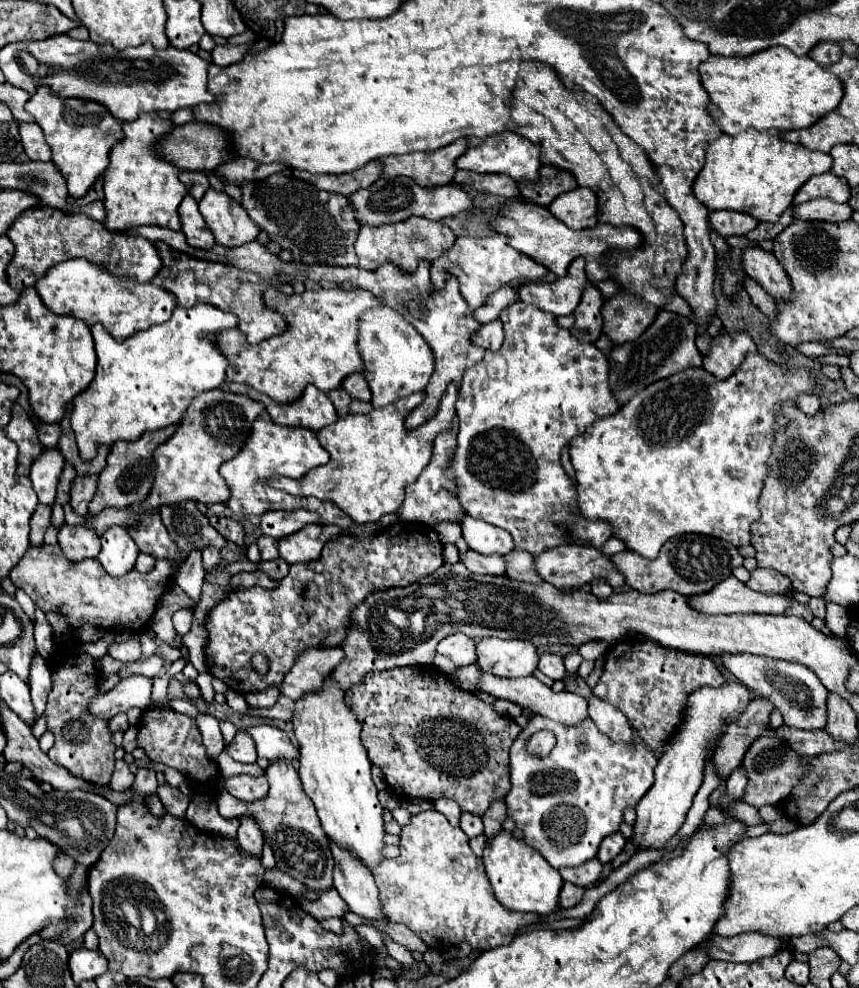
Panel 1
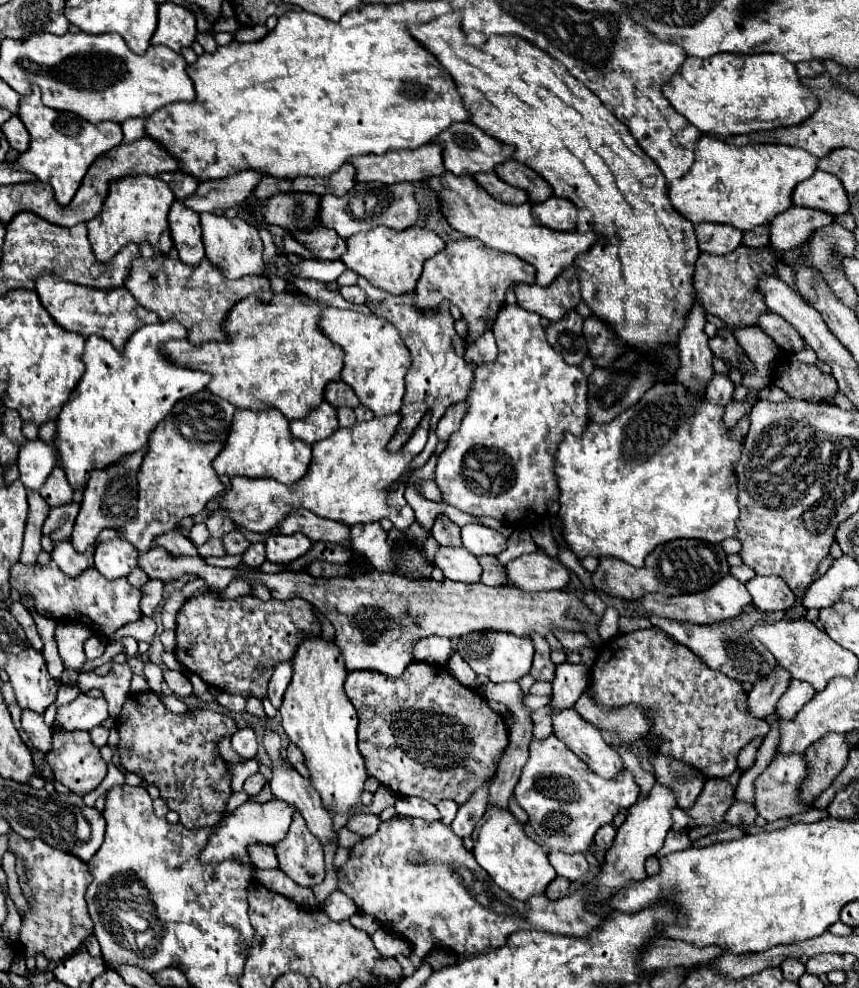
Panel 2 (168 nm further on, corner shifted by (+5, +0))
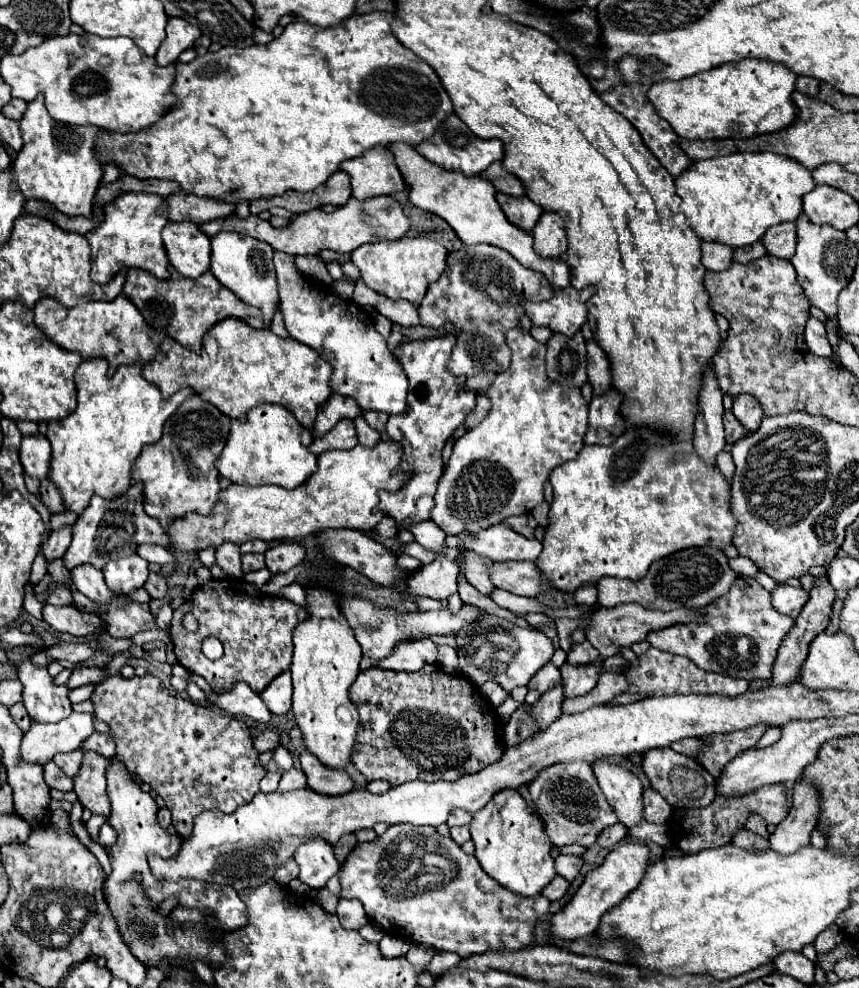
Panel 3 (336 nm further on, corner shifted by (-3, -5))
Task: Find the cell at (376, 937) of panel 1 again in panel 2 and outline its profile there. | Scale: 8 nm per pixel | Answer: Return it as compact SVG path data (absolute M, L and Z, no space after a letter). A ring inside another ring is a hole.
M379 929L379 931L375 931L375 933L371 935L371 939L373 939L377 951L379 951L383 957L395 957L395 955L399 955L399 953L403 953L403 955L409 957L409 955L413 953L409 941L407 941L405 937L401 939L401 935L397 935L397 933L389 933L389 931L385 931L385 929Z

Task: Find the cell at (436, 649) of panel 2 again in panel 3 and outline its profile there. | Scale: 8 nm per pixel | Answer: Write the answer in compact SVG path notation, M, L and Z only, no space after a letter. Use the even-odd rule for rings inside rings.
M419 638L419 640L411 640L411 642L405 642L405 644L397 644L397 648L393 648L393 652L387 656L387 660L381 660L381 666L383 670L405 670L405 672L417 672L421 670L425 664L433 664L437 660L437 644L433 644L429 638Z

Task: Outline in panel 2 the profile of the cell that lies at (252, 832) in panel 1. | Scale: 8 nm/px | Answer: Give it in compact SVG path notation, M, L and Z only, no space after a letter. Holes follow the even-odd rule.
M249 845L249 857L251 857L251 863L259 869L273 869L277 867L277 857L275 857L275 851L271 845Z

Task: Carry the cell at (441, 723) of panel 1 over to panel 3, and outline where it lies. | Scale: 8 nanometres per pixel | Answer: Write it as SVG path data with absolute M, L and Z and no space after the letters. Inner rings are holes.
M425 664L419 672L369 668L353 682L349 698L359 710L359 734L351 762L369 782L387 780L391 786L399 786L411 780L457 780L461 770L449 768L451 756L465 756L465 762L495 762L503 756L503 746L497 740L497 712L493 704L471 680L467 680L467 676L447 674L437 664Z

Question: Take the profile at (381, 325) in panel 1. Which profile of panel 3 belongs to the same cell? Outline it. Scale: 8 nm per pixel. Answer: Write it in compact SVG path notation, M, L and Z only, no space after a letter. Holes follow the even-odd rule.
M285 252L273 254L273 264L279 282L281 312L287 332L301 344L313 348L325 362L331 364L331 390L341 396L349 396L357 406L365 410L377 410L387 414L401 414L407 406L407 378L401 372L399 362L387 348L385 338L375 330L373 318L365 314L353 300L339 298L329 286L317 286L313 280L299 274L293 256Z

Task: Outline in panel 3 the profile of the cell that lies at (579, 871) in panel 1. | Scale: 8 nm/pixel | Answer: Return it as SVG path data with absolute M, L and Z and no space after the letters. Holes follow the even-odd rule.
M559 854L559 856L555 858L555 870L557 870L557 874L561 874L565 880L573 880L573 878L579 874L581 866L583 866L581 856Z

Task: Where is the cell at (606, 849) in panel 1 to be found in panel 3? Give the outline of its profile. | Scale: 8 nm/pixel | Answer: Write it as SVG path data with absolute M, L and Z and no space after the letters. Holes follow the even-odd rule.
M613 824L599 834L597 844L605 846L605 848L613 848L615 844L619 844L625 838L625 834L627 834L627 828L621 828L621 824Z

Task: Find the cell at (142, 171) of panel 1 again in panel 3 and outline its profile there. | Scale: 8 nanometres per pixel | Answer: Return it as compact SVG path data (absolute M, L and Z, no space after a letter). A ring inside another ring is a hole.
M127 192L127 194L121 194L117 200L113 200L111 204L107 204L103 208L101 226L85 236L87 242L91 244L91 280L93 282L107 284L123 268L141 268L145 272L151 272L159 280L165 280L169 276L169 272L167 272L169 260L167 260L163 240L161 240L161 230L167 224L167 216L165 216L165 210L159 210L161 206L163 206L163 198L157 196L157 194L133 194L133 192Z

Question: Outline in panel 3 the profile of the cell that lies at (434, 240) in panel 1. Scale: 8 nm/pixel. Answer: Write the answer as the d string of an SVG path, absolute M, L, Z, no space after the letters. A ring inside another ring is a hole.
M399 238L393 242L373 242L359 246L351 254L351 260L361 270L363 282L371 290L391 300L409 300L415 306L421 304L429 284L435 282L445 270L445 258L447 250L429 238Z

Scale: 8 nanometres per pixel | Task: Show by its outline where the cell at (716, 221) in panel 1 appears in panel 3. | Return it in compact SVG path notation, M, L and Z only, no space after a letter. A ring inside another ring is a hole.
M703 242L701 262L711 272L723 272L733 264L733 248L719 242Z

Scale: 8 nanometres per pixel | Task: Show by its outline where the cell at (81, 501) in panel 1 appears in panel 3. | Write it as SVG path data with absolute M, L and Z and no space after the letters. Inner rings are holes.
M65 526L61 530L51 532L51 536L47 538L47 542L41 548L41 554L45 556L47 562L51 562L55 558L63 558L69 544L71 544L71 526Z

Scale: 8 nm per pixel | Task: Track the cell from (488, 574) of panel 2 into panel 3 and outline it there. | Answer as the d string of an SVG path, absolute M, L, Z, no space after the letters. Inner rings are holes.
M467 550L467 552L463 554L463 560L465 560L465 568L463 568L461 572L463 572L465 580L467 580L473 588L477 588L481 594L489 596L489 592L495 588L495 586L491 584L491 580L489 580L489 566L493 564L493 560L485 558L485 556L477 556L477 554L471 552L471 550Z

